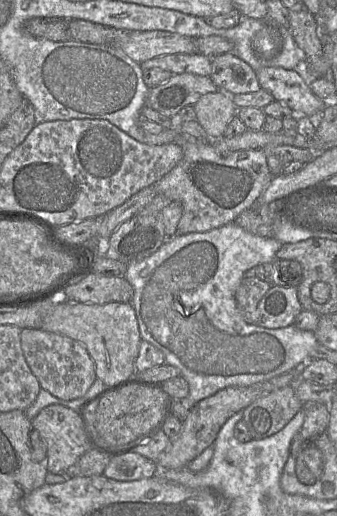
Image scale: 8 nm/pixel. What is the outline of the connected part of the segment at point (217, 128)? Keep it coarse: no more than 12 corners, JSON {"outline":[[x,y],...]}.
{"outline":[[218,90],[193,105],[208,139],[223,137],[238,108]]}

